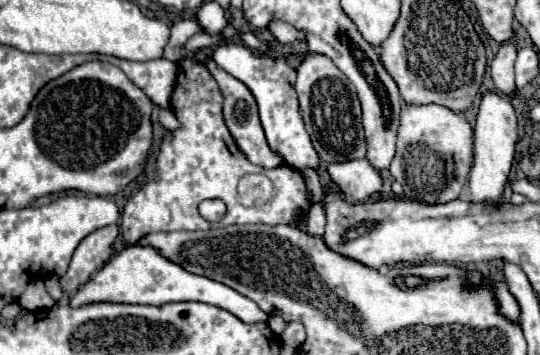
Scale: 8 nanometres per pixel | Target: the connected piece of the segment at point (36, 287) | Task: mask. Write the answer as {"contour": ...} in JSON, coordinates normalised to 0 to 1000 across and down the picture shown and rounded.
{"contour":[[[67,786],[67,792],[56,792],[48,820],[41,825],[37,837],[37,859],[52,876],[70,876],[70,870],[89,870],[89,865],[100,865],[100,842],[85,825],[81,814],[81,792],[78,786]]]}

